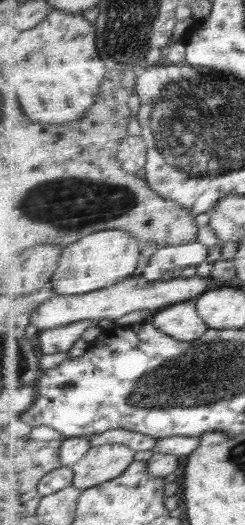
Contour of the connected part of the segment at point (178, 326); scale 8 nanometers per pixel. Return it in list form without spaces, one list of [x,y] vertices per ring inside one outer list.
[[[196,300],[184,301],[156,311],[152,322],[163,330],[166,336],[172,335],[186,342],[202,338],[211,329],[200,316]]]

